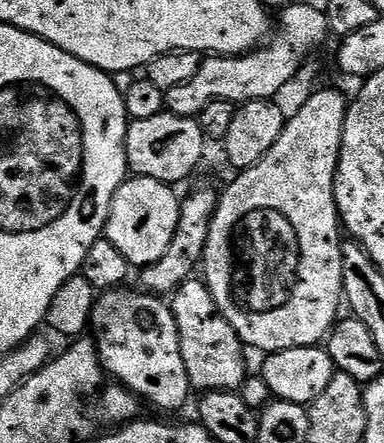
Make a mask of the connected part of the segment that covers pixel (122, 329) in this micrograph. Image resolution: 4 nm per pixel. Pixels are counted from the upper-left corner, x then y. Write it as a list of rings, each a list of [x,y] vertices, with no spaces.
[[[115,289],[99,294],[94,304],[90,322],[93,338],[98,345],[98,355],[102,359],[102,370],[109,378],[110,375],[114,378],[111,380],[138,396],[143,404],[151,403],[162,411],[178,411],[189,401],[192,388],[188,381],[188,369],[184,369],[184,357],[180,353],[180,337],[171,304],[165,298],[142,289],[126,290]]]

